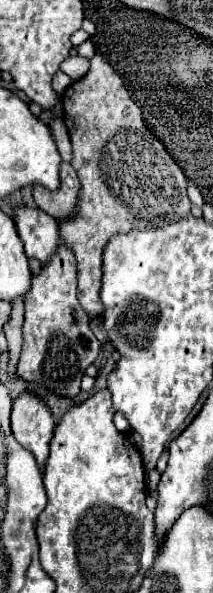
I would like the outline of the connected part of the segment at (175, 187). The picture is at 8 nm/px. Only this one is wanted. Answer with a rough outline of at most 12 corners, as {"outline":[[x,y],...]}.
{"outline":[[102,57],[62,93],[80,177],[60,237],[102,315],[116,233],[190,211],[186,175]]}

